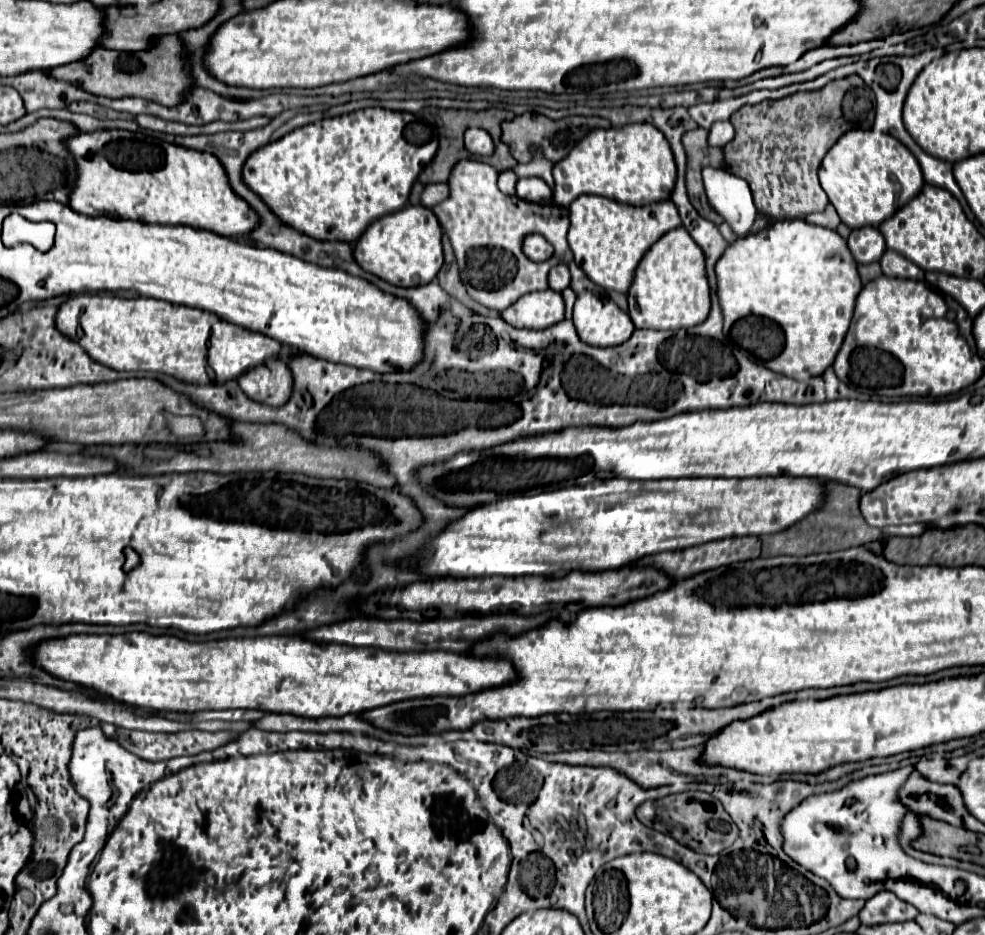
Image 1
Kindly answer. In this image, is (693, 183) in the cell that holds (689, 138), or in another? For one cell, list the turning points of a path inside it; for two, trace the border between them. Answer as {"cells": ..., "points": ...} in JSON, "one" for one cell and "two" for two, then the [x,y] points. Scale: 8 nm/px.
{"cells":"one","points":[[695,161]]}

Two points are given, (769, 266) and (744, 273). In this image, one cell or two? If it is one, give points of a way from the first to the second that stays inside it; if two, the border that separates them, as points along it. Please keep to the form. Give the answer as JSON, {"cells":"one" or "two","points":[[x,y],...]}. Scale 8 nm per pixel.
{"cells":"one","points":[[755,265]]}

